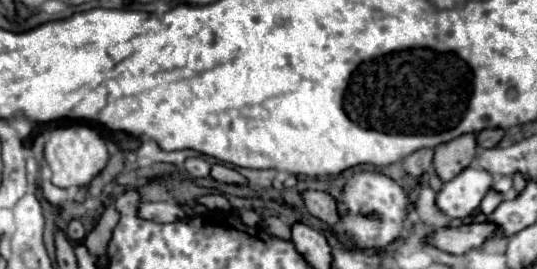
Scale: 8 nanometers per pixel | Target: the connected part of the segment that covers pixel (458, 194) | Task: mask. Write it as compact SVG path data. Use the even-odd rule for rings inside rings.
M463 169L455 179L447 181L437 193L437 205L449 217L467 217L471 215L485 193L491 189L493 177L485 169Z

